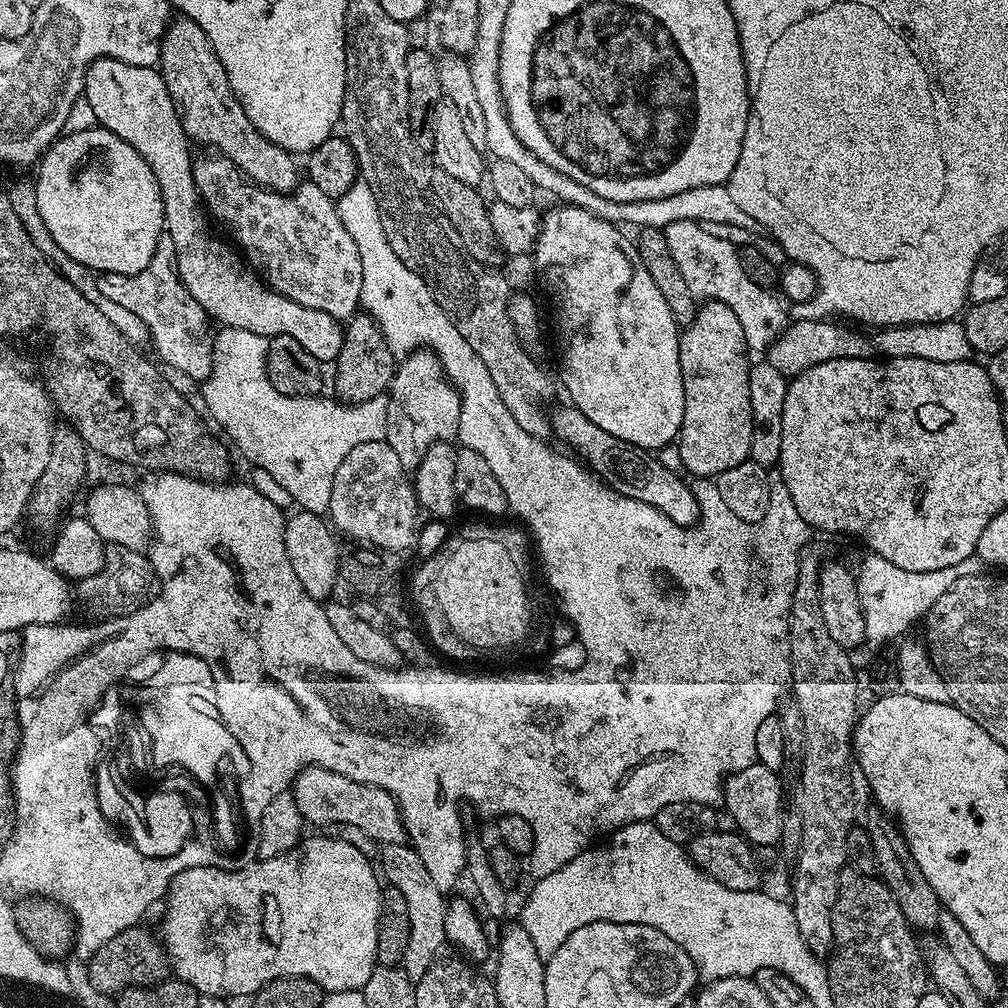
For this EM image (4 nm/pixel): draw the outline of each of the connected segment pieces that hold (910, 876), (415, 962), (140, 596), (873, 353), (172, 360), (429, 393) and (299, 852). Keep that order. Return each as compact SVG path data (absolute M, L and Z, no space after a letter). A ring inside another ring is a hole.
M887 814L872 816L866 821L866 827L870 834L870 842L874 845L874 858L878 858L878 876L885 886L894 894L902 914L908 919L913 929L920 928L924 934L932 934L940 927L940 914L942 905L934 894L934 886L926 882L926 874L922 874L922 866L914 862L914 854L910 854L910 846L906 842L900 825L893 817Z
M411 843L383 845L378 852L378 864L382 869L383 879L385 881L388 879L387 883L398 889L402 898L406 898L406 911L410 914L410 942L406 942L402 967L409 976L419 978L422 974L426 974L429 966L441 955L440 947L445 947L446 944L444 935L448 906L445 893L440 892L438 886L434 886L430 870L426 870L422 858Z
M117 544L104 545L104 565L90 578L79 581L74 588L75 595L100 618L129 616L147 606L160 592L160 579L152 568L152 561L144 552L130 550Z
M828 318L793 320L793 324L791 321L780 337L766 349L766 363L789 378L810 370L810 366L818 366L818 362L830 362L834 358L926 358L926 362L962 362L972 360L974 356L970 338L966 338L966 330L959 319L933 324L895 324L893 328L879 330L860 330L864 332L855 332L852 328L831 324L833 321Z
M163 232L158 238L154 258L150 258L150 266L146 266L146 270L129 276L106 272L96 276L96 285L106 298L110 298L110 302L118 302L123 309L130 310L145 323L150 343L160 355L161 365L169 364L174 371L196 382L207 378L212 369L214 328L210 317L204 313L202 306L198 306L198 302L194 302L194 298L190 298L186 286L180 281L174 242L168 232Z
M427 350L408 353L396 365L396 373L386 393L388 397L388 425L386 440L398 454L405 470L415 470L426 450L438 442L455 441L460 421L460 394L449 380L440 360Z
M323 834L317 836L317 840L301 839L296 847L288 852L278 854L274 858L266 858L265 860L257 858L245 868L194 866L190 870L182 870L182 874L174 874L174 878L168 884L166 903L163 905L165 908L162 943L168 954L170 968L175 979L184 980L190 986L194 986L201 996L221 998L233 998L232 996L251 998L256 995L258 990L265 988L271 980L283 976L309 976L314 982L318 982L318 986L324 988L325 993L363 989L370 974L378 966L376 943L378 942L378 914L380 913L382 884L378 879L378 872L373 861L358 850L354 850L354 846L350 846L350 842L330 840Z

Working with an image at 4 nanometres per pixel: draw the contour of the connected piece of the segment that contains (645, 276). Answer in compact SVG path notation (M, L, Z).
M557 203L547 213L543 213L540 221L540 232L536 235L536 247L534 249L534 268L540 271L544 284L548 287L548 296L552 299L552 316L556 319L556 328L560 331L560 380L568 391L571 407L582 410L590 422L594 422L606 434L614 434L614 438L622 438L622 442L630 442L639 448L657 450L664 448L668 443L675 441L680 434L684 407L686 406L686 394L682 386L682 366L680 365L680 334L681 329L676 323L674 314L670 314L670 306L666 306L666 298L662 298L662 290L654 286L654 278L650 270L638 258L638 250L631 239L623 236L621 229L615 224L606 222L578 206Z

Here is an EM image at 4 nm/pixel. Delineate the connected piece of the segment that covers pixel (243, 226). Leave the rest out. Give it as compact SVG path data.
M204 154L201 158L193 159L192 173L194 174L194 182L200 191L200 199L203 207L210 213L211 219L217 225L225 224L228 232L233 236L235 247L246 257L247 263L266 281L268 287L273 288L275 292L280 292L286 298L290 298L294 302L298 302L302 306L310 306L310 310L322 310L326 314L333 316L335 320L344 322L349 318L357 315L358 309L361 307L360 295L362 294L362 257L358 255L358 246L354 246L354 238L350 238L350 233L346 231L346 226L342 226L342 218L336 209L336 200L331 196L322 194L322 190L318 190L318 186L314 186L311 182L301 182L296 185L293 192L272 192L269 188L262 188L259 184L252 183L251 180L245 178L235 166L224 156L219 154Z

